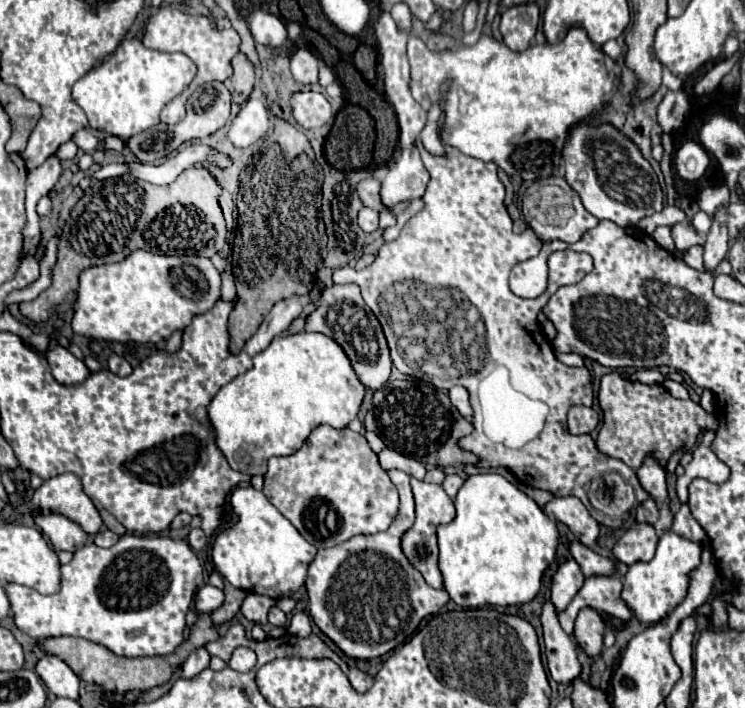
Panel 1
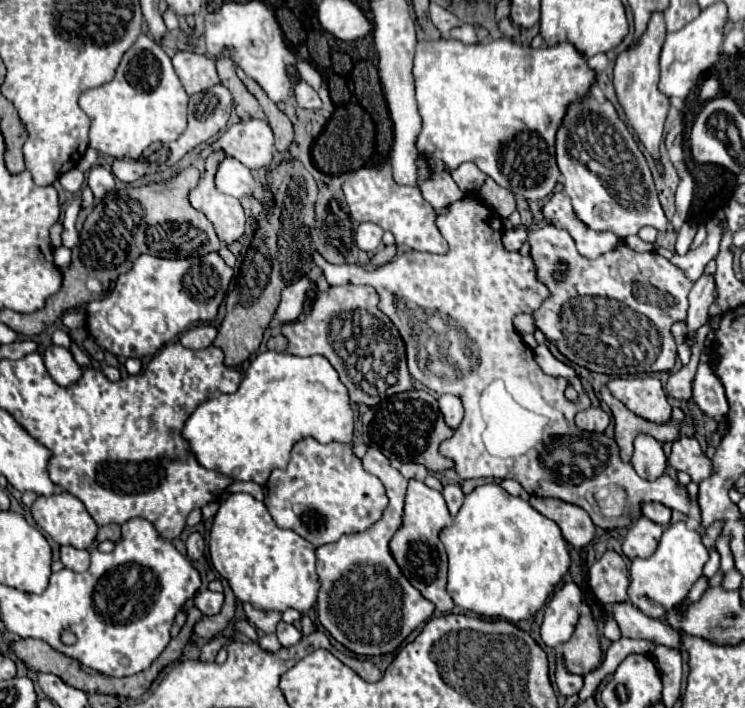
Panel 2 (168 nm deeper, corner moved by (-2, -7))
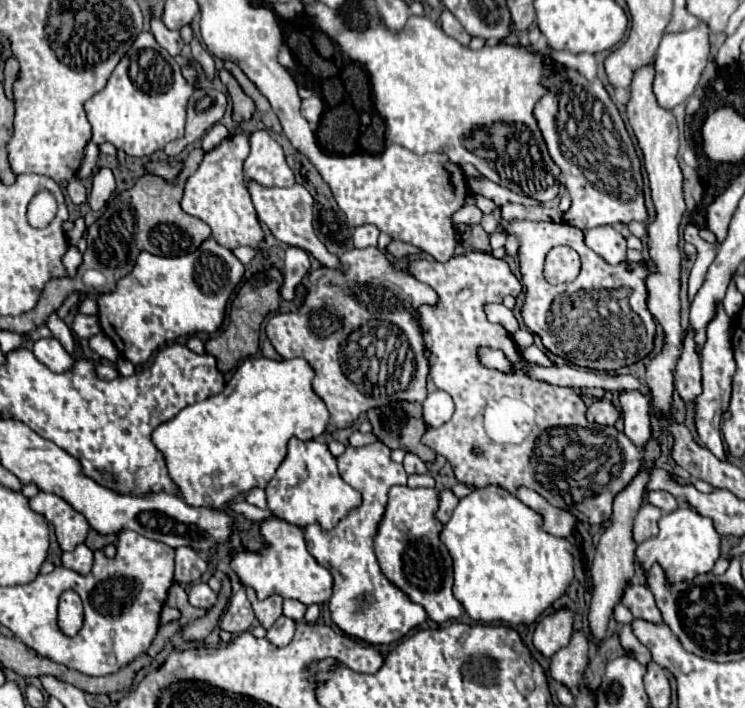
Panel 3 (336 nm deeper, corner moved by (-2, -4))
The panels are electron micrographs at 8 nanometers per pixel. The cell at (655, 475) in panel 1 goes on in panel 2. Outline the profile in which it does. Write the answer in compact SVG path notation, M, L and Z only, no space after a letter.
M638 434L634 438L632 466L644 480L658 480L666 470L666 456L658 440L648 434Z

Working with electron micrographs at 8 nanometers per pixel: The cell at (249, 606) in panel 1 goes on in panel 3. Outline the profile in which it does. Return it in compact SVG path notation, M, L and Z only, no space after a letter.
M248 587L246 591L248 591L250 603L254 607L256 619L260 621L260 625L264 629L270 629L270 625L282 615L282 597L280 595L270 595L266 599L258 599L256 597L256 591L252 587Z

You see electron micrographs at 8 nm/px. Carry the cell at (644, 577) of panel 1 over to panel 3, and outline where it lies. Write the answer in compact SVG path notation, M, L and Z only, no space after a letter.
M684 507L666 513L658 525L660 525L658 535L646 539L636 549L636 557L642 569L650 569L650 565L658 563L662 565L662 569L666 569L666 577L670 577L670 581L684 581L700 573L712 571L716 559L720 557L720 535L714 529L712 519L702 517L692 507Z

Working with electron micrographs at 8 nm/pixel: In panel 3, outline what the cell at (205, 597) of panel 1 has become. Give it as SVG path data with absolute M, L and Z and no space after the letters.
M196 583L196 585L192 585L192 589L190 589L190 593L188 593L190 605L194 605L194 607L204 607L204 609L210 609L210 607L214 605L216 597L218 597L218 595L216 595L206 583Z

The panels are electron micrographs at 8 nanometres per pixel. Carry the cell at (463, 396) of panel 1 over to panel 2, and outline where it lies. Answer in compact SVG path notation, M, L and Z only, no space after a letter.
M444 394L438 398L438 404L440 404L440 412L444 414L444 420L446 424L450 424L452 428L458 428L462 418L464 418L464 406L462 406L462 400L454 394Z

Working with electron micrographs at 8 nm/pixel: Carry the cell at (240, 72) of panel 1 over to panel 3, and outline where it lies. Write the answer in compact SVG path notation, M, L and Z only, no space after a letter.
M222 69L218 75L220 75L222 83L226 85L230 97L232 97L232 119L238 121L238 123L248 121L252 117L254 109L256 109L254 101L250 101L250 97L242 91L242 87L234 81L234 77L226 69Z

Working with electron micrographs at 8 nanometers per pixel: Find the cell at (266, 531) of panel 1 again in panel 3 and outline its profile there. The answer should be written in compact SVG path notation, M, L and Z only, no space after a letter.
M268 519L260 527L264 549L258 553L240 551L232 557L232 569L240 577L244 587L254 587L258 597L268 597L270 593L282 593L284 599L298 599L304 605L326 603L332 597L334 577L322 567L306 549L304 531L296 525L290 525L282 519Z

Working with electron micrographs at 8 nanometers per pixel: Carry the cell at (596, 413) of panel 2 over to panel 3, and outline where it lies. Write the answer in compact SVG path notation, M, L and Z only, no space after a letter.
M598 399L588 407L588 421L600 425L614 425L620 419L620 411L608 399Z

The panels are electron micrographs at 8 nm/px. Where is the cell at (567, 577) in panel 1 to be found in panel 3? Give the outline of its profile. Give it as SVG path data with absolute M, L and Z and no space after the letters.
M568 609L556 611L552 615L546 615L538 621L532 643L534 647L546 657L550 659L556 651L560 651L562 647L568 645L570 637L572 637L572 613Z

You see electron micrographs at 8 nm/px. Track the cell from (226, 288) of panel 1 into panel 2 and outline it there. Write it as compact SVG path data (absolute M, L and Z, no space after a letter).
M200 324L200 326L194 326L190 330L186 330L182 336L180 336L180 344L186 346L186 348L206 348L214 342L218 334L218 328L214 324Z

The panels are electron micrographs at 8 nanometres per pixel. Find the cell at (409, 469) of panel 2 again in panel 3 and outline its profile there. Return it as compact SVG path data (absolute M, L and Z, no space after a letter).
M406 453L404 469L406 469L408 475L412 475L412 473L426 473L426 463L420 457L416 457L414 453Z

